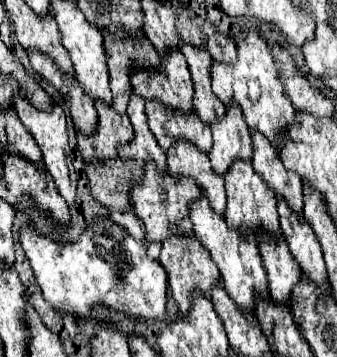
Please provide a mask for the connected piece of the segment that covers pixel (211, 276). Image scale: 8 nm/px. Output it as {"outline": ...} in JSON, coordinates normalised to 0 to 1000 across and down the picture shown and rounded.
{"outline":[[[543,616],[537,627],[543,644],[543,667],[513,667],[496,672],[478,695],[478,717],[472,717],[472,739],[490,751],[496,773],[501,773],[501,807],[507,807],[507,829],[531,857],[531,874],[543,885],[561,880],[567,868],[567,846],[573,846],[573,824],[596,824],[608,835],[626,835],[626,812],[638,807],[638,796],[650,790],[650,756],[638,751],[638,734],[626,728],[626,717],[614,711],[614,700],[591,683],[591,672],[573,655],[573,633],[567,616]]]}

